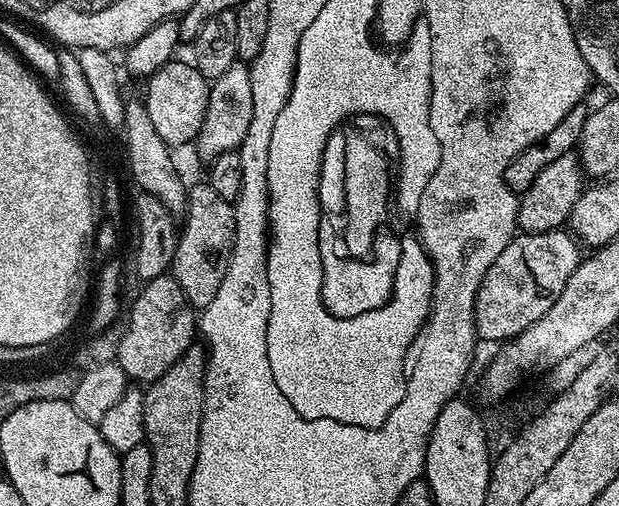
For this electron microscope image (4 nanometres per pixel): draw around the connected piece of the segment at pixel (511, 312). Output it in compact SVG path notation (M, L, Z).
M570 230L519 233L485 273L475 298L475 333L480 340L514 339L533 321L545 317L579 268L581 244Z

